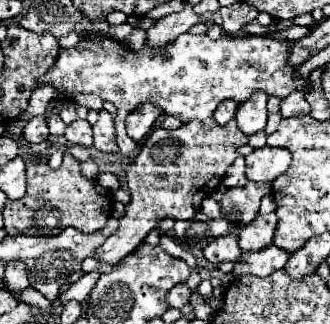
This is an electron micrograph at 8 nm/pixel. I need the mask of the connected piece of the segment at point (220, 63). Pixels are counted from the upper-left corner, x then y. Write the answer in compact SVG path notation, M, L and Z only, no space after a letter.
M184 33L178 37L170 49L166 49L164 55L150 53L146 45L140 51L132 51L126 45L104 37L104 35L82 35L80 43L76 47L60 47L58 57L54 61L54 67L38 79L38 85L52 85L56 89L54 99L56 101L72 101L74 93L92 93L98 95L102 101L110 101L116 109L116 139L122 147L122 135L124 135L124 121L128 113L132 113L142 103L154 103L164 109L166 115L178 117L182 123L190 123L194 119L208 119L212 117L218 103L224 99L232 99L236 103L244 103L250 99L252 93L264 91L266 95L276 95L284 99L292 91L306 91L310 89L308 79L296 77L296 67L288 63L288 55L292 51L292 41L278 41L272 37L220 37L212 41L208 35L192 35Z

